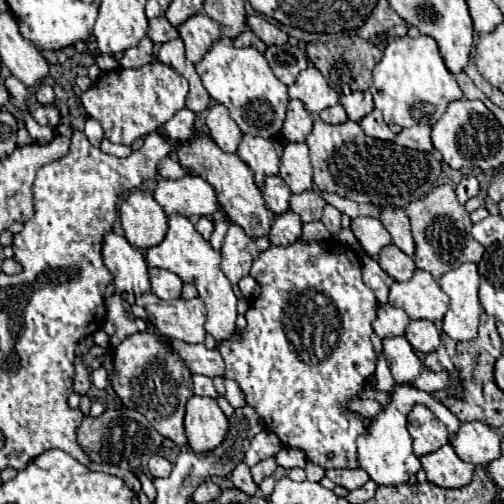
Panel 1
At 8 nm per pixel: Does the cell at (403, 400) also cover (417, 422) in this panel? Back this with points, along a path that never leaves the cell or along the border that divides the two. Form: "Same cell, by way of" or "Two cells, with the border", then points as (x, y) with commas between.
Two cells, with the border (420, 458), (416, 457), (413, 450), (413, 439), (407, 428), (407, 418), (414, 405), (423, 403), (428, 407)

